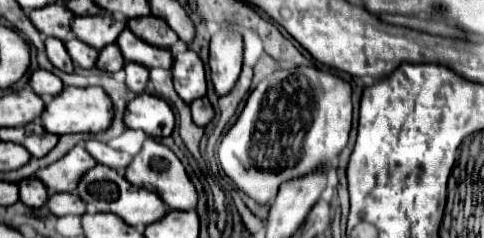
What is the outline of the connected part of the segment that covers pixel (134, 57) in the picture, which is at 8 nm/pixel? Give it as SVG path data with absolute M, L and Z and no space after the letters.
M123 30L123 34L117 38L117 44L125 56L127 62L139 62L147 68L171 68L173 66L173 54L171 50L151 46L131 34L131 30Z

